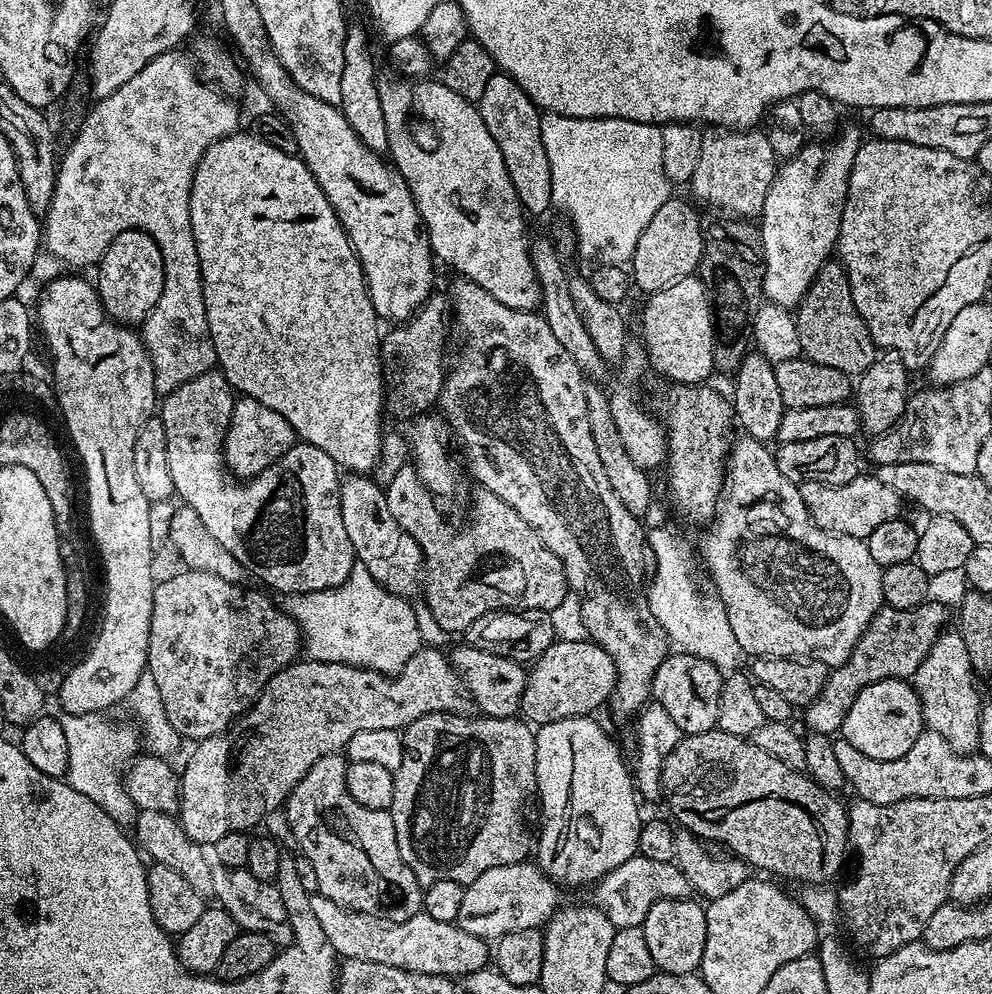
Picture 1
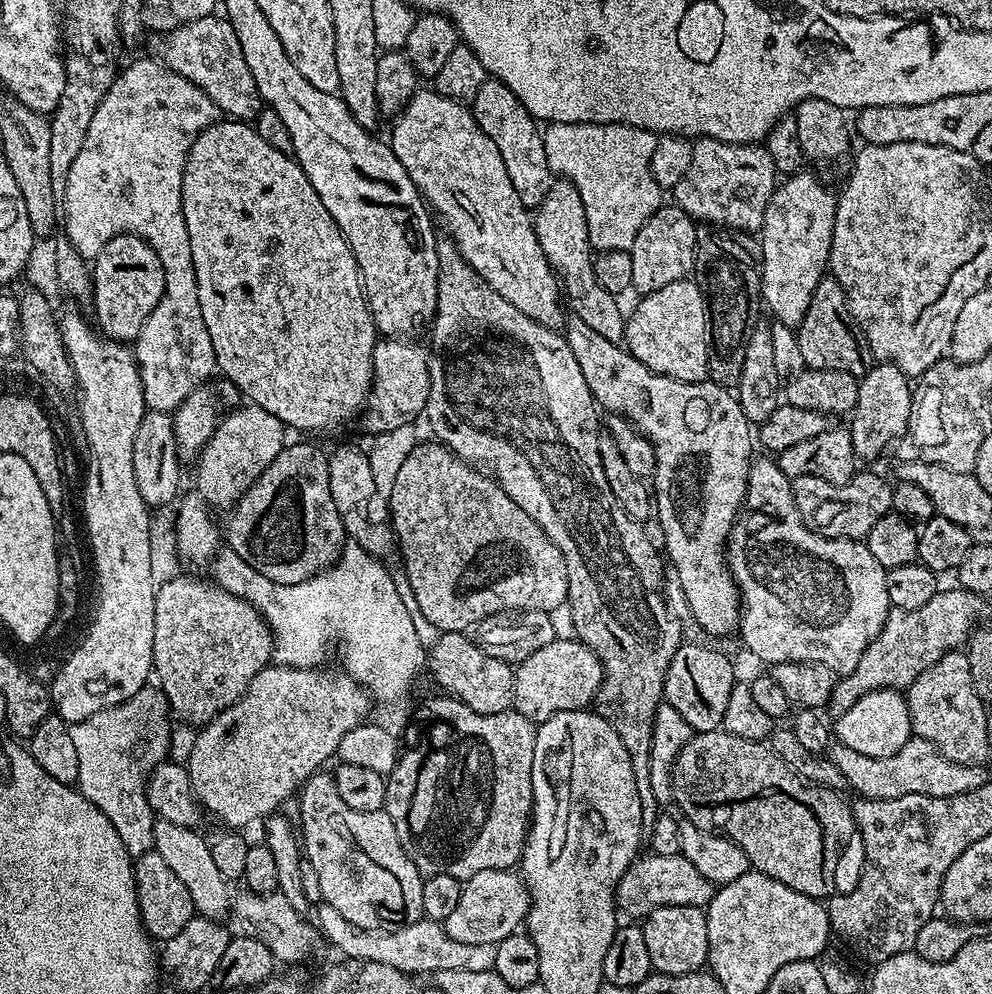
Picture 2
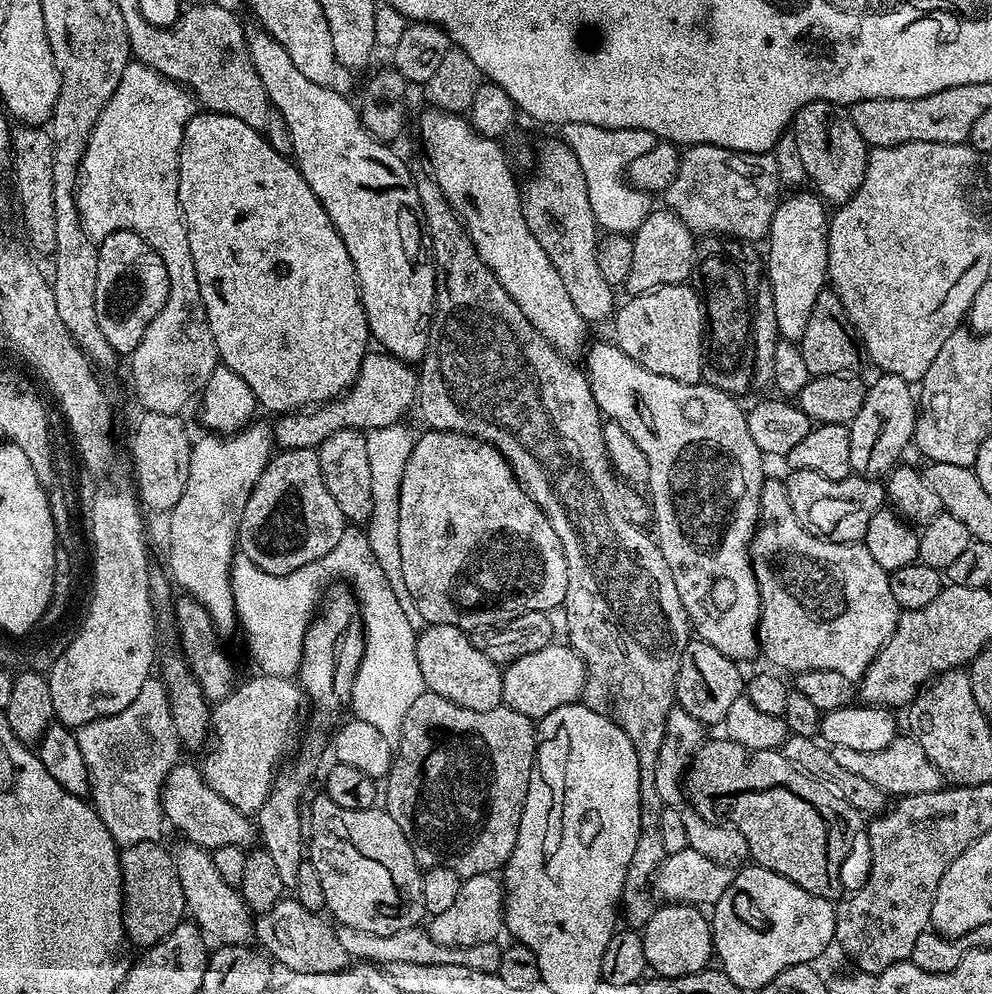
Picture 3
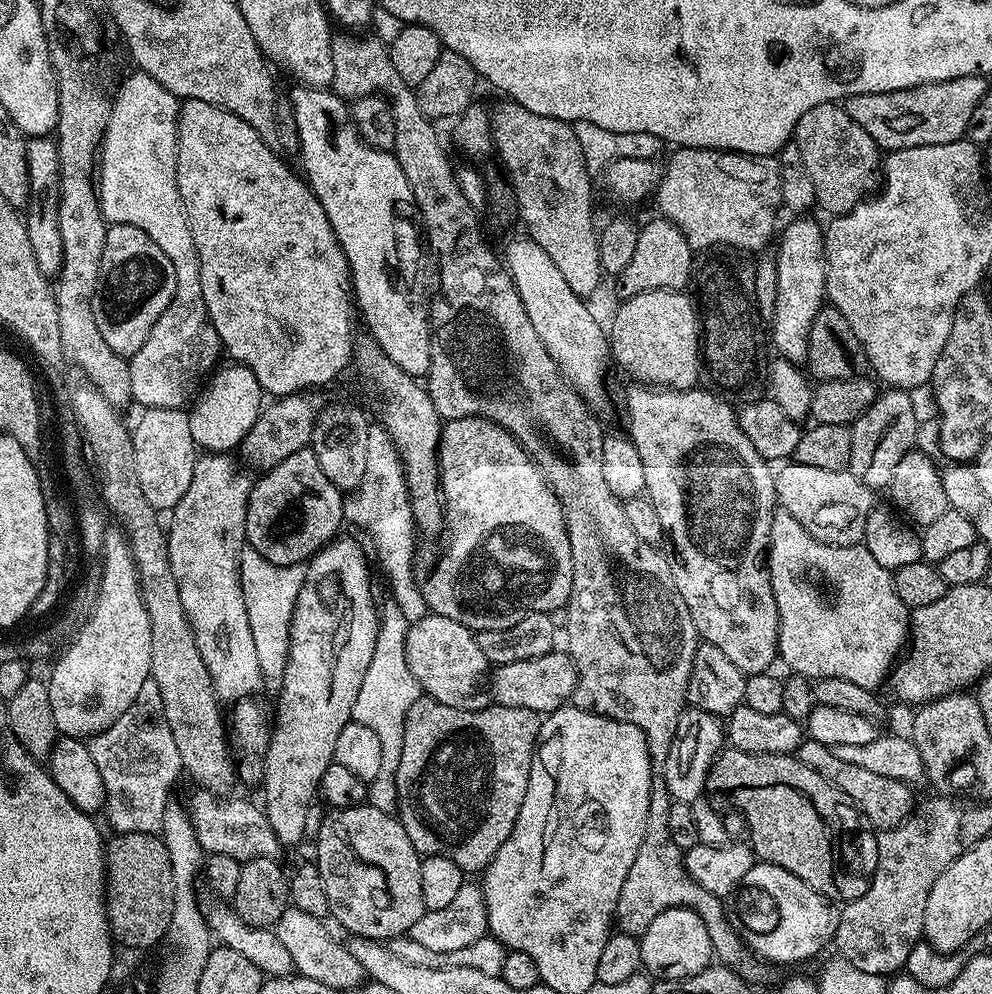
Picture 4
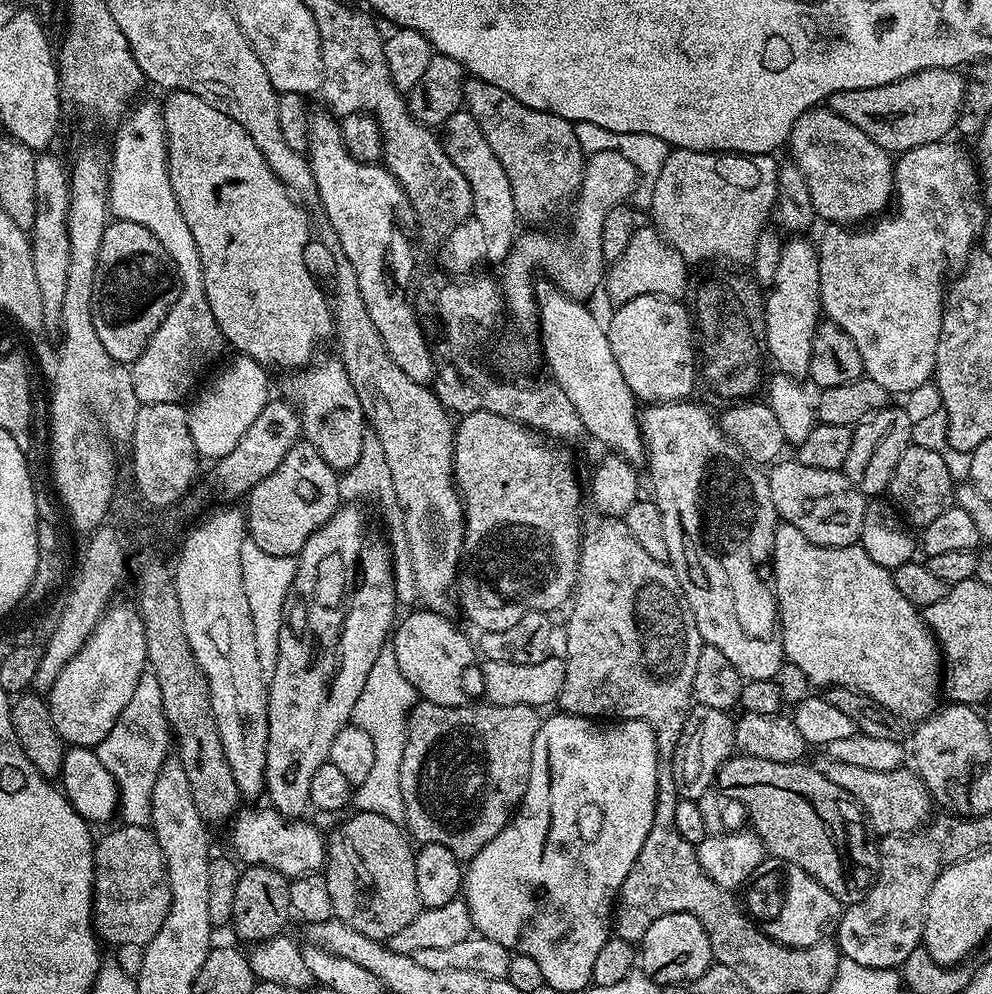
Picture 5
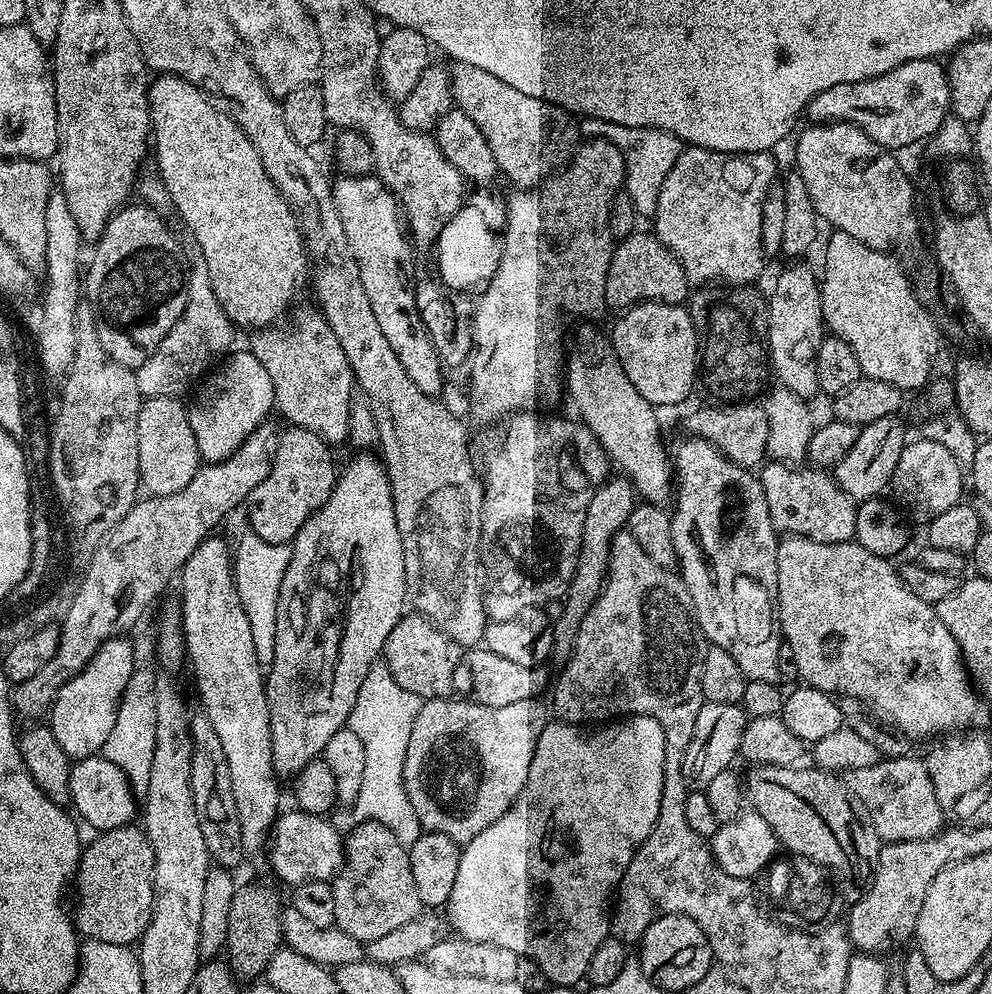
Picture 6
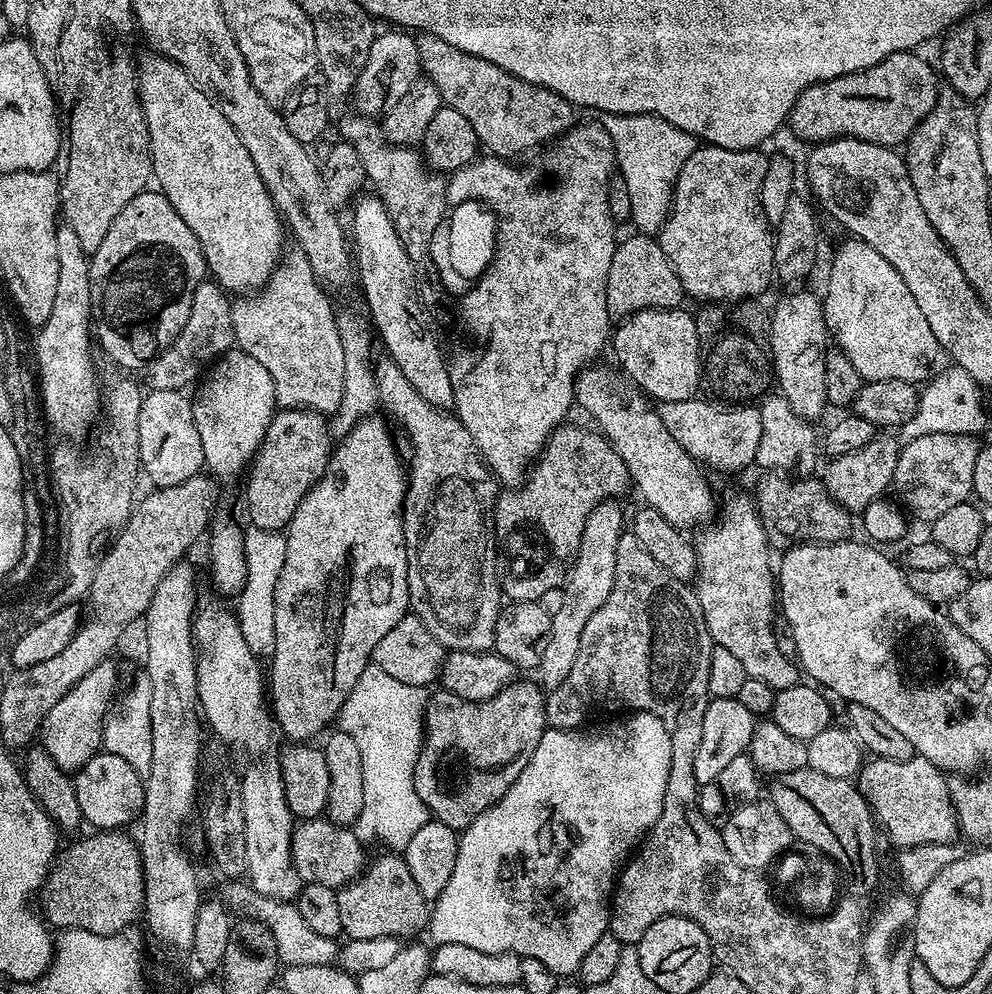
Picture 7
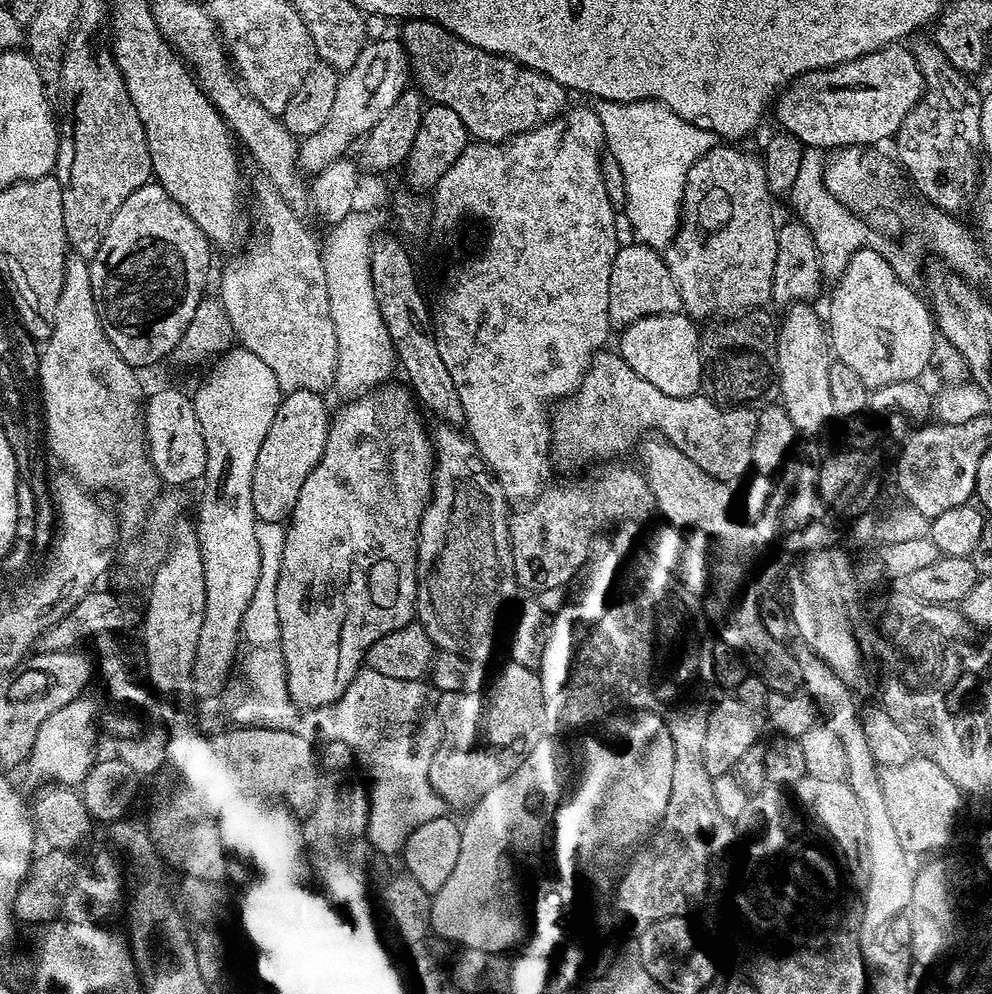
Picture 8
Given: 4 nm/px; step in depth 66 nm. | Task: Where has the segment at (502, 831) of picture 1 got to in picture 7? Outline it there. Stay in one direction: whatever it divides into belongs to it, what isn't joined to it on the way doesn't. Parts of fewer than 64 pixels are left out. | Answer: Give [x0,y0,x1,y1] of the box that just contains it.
[414,678,546,830]

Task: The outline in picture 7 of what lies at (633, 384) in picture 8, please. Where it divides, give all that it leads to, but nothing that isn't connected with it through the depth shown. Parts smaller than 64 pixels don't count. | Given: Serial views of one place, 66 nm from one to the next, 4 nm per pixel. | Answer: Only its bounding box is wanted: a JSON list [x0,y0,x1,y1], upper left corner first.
[658,398,762,472]

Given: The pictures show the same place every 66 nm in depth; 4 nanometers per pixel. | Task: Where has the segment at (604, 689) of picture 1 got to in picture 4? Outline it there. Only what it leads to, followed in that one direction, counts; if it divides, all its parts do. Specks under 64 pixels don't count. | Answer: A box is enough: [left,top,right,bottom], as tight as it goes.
[490,650,576,714]

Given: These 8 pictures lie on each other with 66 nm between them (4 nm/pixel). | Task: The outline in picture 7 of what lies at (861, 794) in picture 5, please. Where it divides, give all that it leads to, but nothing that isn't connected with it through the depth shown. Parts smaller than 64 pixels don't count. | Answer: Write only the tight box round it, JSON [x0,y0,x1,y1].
[858,754,958,849]

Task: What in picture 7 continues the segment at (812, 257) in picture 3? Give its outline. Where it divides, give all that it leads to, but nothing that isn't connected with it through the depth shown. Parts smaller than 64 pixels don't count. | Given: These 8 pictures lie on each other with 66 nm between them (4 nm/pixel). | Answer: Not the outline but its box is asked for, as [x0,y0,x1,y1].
[770,292,830,422]

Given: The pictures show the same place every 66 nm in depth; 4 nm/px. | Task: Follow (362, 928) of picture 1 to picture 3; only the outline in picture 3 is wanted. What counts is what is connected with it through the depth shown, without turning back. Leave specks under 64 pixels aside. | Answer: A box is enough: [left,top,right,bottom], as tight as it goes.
[336,924,502,974]

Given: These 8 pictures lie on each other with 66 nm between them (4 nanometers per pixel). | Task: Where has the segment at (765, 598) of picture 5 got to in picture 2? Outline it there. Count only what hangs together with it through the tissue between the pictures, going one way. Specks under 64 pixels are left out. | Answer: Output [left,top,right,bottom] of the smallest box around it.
[562,315,754,636]

